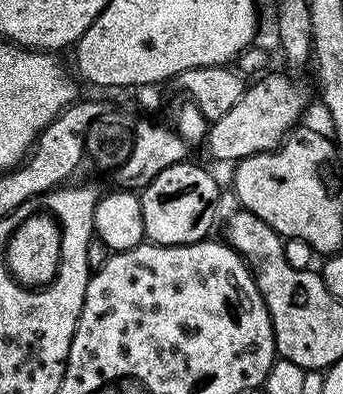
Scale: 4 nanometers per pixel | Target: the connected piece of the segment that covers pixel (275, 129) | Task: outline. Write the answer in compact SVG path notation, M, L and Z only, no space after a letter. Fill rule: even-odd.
M267 72L256 77L252 81L255 83L252 86L250 83L244 89L241 100L237 100L233 108L229 108L225 116L216 118L210 123L205 149L207 148L217 161L234 164L242 158L273 150L296 126L300 125L302 118L299 117L307 106L306 88L283 74L271 73Z

